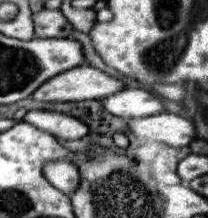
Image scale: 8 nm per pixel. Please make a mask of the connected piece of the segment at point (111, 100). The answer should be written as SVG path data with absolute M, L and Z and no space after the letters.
M124 88L112 96L102 98L102 106L108 114L120 118L142 118L162 112L162 102L140 88Z

